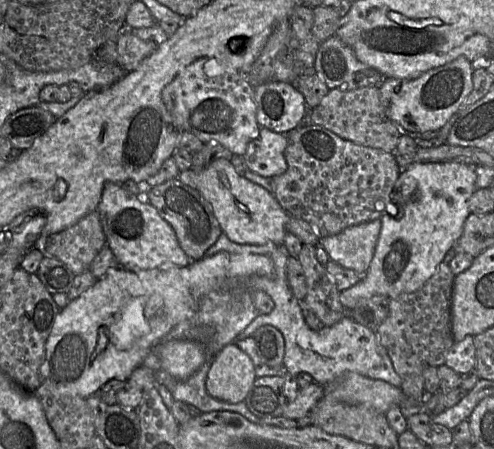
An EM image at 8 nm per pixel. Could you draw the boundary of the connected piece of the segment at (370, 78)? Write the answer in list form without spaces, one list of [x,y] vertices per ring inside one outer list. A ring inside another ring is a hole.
[[[336,35],[319,44],[313,70],[329,89],[355,90],[379,86],[385,78],[379,71],[361,62],[353,49]]]

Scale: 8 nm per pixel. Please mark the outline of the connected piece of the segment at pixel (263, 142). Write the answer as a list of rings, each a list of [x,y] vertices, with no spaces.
[[[261,127],[259,136],[249,142],[244,154],[247,168],[264,177],[284,173],[287,169],[286,146],[286,135]]]

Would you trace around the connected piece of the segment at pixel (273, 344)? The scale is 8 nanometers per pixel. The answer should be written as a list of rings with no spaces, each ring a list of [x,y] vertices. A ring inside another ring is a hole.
[[[262,325],[252,334],[262,362],[270,367],[284,368],[285,342],[281,332],[271,325]]]

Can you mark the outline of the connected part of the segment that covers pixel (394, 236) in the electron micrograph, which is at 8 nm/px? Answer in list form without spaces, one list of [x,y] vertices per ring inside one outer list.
[[[460,162],[415,163],[403,171],[400,170],[391,192],[393,205],[388,204],[387,211],[380,218],[381,231],[370,267],[365,275],[360,275],[361,281],[340,293],[340,301],[347,310],[374,295],[392,298],[401,293],[414,292],[429,280],[464,230],[470,214],[469,202],[477,189],[475,167]]]

